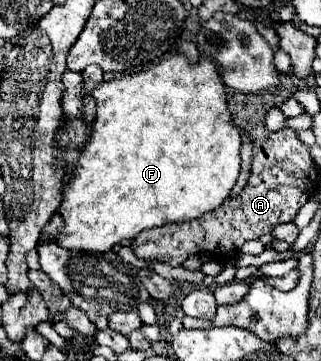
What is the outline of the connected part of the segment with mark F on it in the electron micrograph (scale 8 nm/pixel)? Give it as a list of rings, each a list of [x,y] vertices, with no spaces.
[[[174,53],[170,57],[163,59],[158,64],[136,72],[136,74],[128,74],[122,78],[114,78],[104,82],[100,88],[92,90],[92,96],[98,102],[96,108],[96,122],[92,126],[92,136],[88,140],[88,146],[84,148],[74,178],[70,178],[70,182],[62,188],[62,202],[58,212],[64,218],[64,228],[62,234],[56,236],[56,242],[62,248],[68,250],[84,250],[84,252],[108,252],[112,250],[114,244],[122,242],[122,240],[134,240],[142,230],[148,228],[158,228],[164,224],[172,224],[172,222],[190,222],[194,218],[200,218],[202,214],[218,208],[230,194],[238,174],[240,174],[240,146],[242,146],[242,138],[240,138],[240,130],[234,124],[232,118],[232,110],[228,108],[228,100],[226,100],[226,84],[222,82],[214,62],[208,56],[200,56],[196,64],[188,62],[188,56],[184,54]]]

